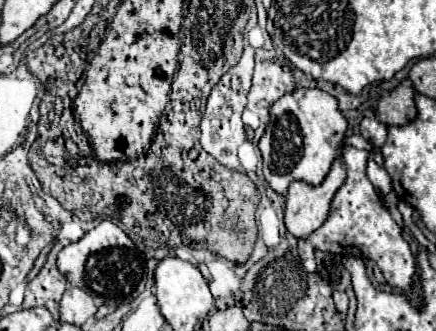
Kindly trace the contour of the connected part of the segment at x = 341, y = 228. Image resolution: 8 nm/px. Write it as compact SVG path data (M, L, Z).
M343 146L343 160L347 166L347 180L343 182L343 186L337 190L333 198L329 218L319 230L311 234L309 240L298 239L298 256L301 256L303 268L308 273L317 272L315 248L323 252L333 252L333 254L353 254L353 256L361 256L361 258L369 258L377 262L389 286L411 288L413 276L415 276L413 254L407 240L403 238L403 230L391 218L385 204L381 206L381 196L367 178L365 170L367 170L369 152L357 150L353 146Z

